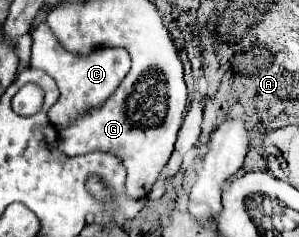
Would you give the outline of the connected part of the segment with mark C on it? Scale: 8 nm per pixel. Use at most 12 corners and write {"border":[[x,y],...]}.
{"border":[[46,22],[30,66],[60,88],[60,130],[100,108],[130,70],[124,48],[68,52]]}

